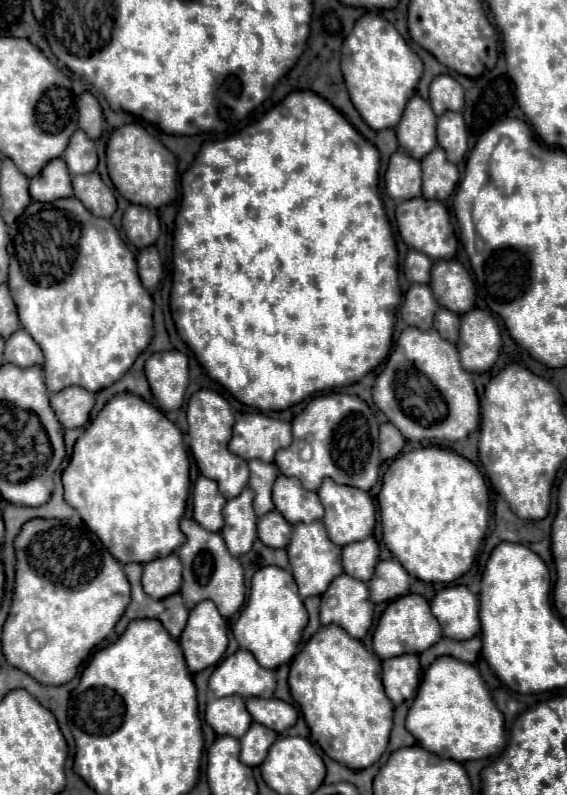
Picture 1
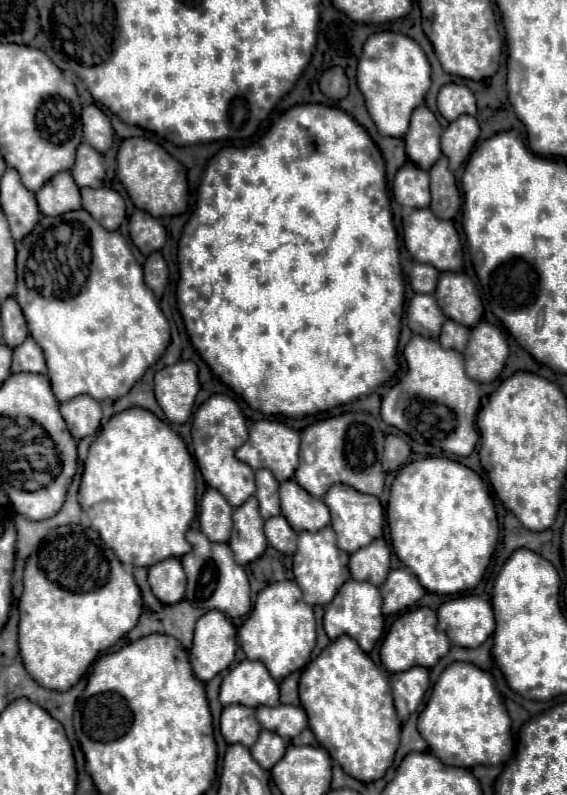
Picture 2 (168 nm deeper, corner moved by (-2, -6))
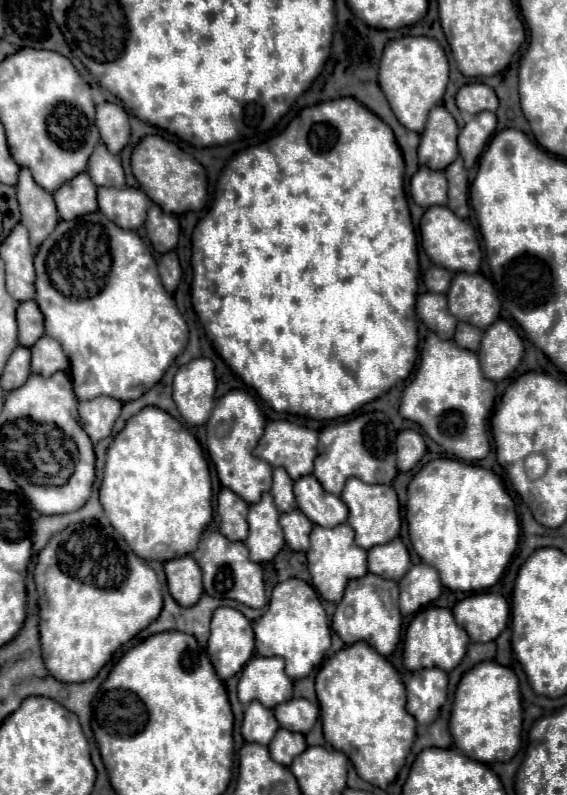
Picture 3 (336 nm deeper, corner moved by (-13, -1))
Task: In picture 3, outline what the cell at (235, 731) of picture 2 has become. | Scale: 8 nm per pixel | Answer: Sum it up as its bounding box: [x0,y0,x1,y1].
[240,702,278,746]

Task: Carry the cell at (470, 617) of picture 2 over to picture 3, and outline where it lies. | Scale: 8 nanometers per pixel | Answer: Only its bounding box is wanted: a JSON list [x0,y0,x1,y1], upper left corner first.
[452,592,510,642]

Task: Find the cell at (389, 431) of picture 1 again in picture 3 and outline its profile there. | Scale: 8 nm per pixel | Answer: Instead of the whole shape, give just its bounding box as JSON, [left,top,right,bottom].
[395,430,426,472]

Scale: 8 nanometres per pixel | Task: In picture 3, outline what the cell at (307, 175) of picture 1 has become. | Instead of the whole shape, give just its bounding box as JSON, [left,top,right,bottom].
[192,98,418,420]

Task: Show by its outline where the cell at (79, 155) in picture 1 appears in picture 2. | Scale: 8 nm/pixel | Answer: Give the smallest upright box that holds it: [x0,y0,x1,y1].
[71,143,105,187]

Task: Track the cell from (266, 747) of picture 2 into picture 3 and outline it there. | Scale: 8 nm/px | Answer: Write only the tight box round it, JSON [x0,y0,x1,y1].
[268,728,306,766]

